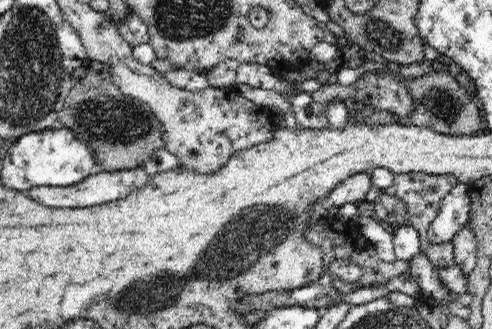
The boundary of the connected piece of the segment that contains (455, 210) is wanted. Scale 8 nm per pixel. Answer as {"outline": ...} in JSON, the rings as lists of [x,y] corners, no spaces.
{"outline":[[[459,183],[452,187],[440,202],[436,218],[432,221],[427,235],[433,243],[452,242],[462,225],[469,222],[472,199],[470,187]]]}

